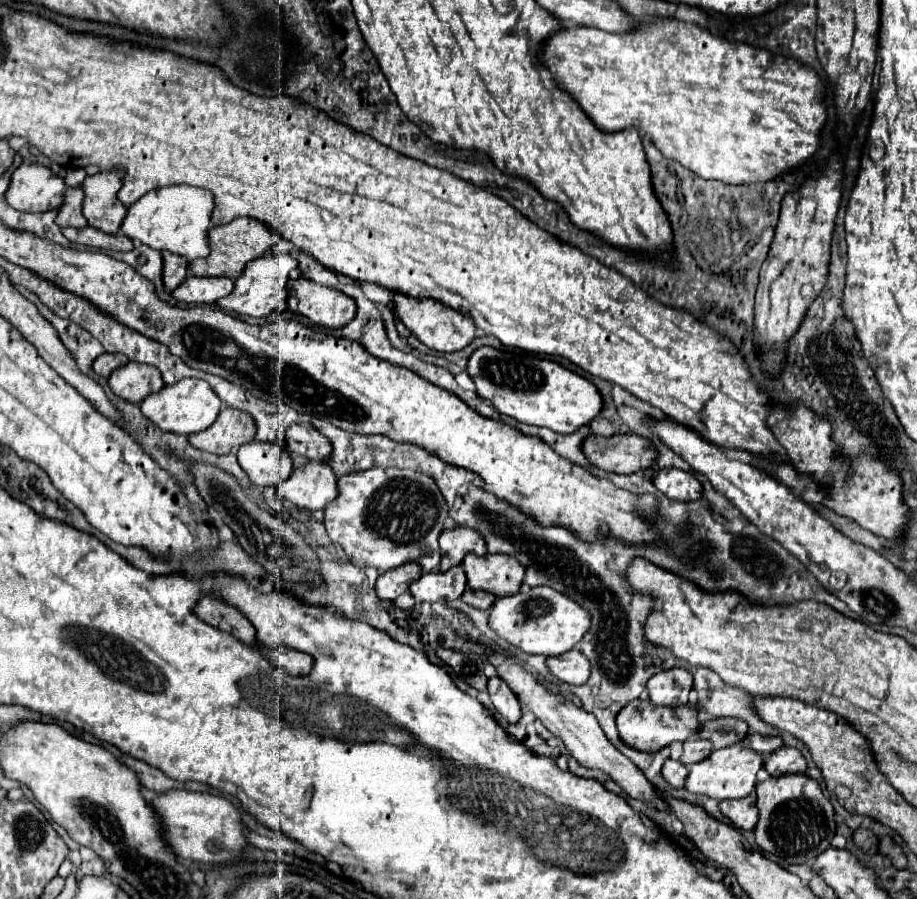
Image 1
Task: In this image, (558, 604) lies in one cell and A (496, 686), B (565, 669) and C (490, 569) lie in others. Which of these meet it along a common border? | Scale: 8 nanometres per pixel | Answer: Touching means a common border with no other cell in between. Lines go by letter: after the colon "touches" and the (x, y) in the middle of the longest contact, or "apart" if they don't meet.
A: apart
B: touches (562, 653)
C: touches (508, 595)

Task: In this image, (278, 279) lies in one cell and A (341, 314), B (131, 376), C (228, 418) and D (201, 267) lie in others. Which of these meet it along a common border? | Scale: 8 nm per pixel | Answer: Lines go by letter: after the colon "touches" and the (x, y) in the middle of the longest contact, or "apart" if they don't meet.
A: touches (289, 294)
B: apart
C: apart
D: touches (247, 264)

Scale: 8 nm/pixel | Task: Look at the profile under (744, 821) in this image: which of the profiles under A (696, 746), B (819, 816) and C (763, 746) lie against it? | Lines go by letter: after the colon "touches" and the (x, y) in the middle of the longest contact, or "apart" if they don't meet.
A: apart
B: touches (757, 810)
C: apart

